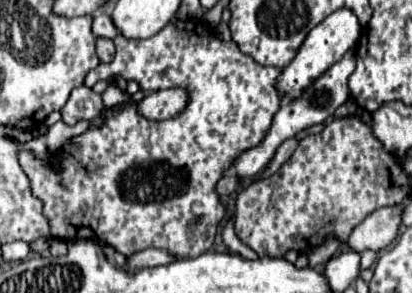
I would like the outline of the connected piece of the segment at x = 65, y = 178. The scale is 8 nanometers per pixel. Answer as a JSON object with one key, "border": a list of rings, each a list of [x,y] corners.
{"border":[[[175,19],[171,33],[157,33],[149,39],[127,39],[121,33],[115,37],[117,53],[111,63],[99,63],[89,71],[89,85],[99,79],[119,75],[127,81],[135,81],[141,91],[181,87],[189,95],[189,103],[179,117],[167,121],[149,121],[141,117],[131,103],[123,111],[107,111],[107,121],[115,121],[113,127],[91,129],[67,141],[57,153],[57,167],[53,169],[47,157],[37,157],[33,151],[21,151],[21,167],[31,181],[31,191],[45,205],[43,213],[51,225],[51,237],[55,239],[95,239],[109,243],[125,257],[147,249],[163,249],[175,259],[191,259],[211,249],[217,223],[225,217],[225,207],[215,193],[215,185],[221,179],[227,165],[231,167],[245,149],[259,145],[265,137],[273,115],[281,105],[281,97],[275,89],[279,71],[255,63],[249,55],[241,53],[233,41],[221,41],[203,23]]]}

